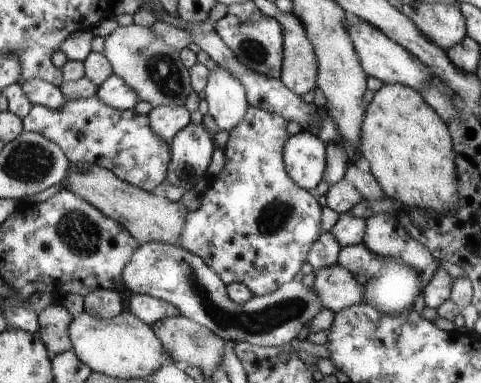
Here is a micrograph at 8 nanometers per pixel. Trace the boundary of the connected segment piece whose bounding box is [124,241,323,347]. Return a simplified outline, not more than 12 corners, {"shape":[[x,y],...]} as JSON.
{"shape":[[140,244],[126,295],[178,308],[226,342],[282,346],[323,308],[301,280],[238,304],[202,257]]}

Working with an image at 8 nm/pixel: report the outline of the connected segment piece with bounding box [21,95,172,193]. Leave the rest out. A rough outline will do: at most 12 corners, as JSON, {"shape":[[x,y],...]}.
{"shape":[[90,98],[36,104],[26,132],[72,164],[151,192],[172,162],[146,114]]}

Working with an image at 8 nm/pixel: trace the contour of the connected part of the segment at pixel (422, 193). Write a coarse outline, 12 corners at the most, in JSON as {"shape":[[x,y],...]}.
{"shape":[[383,84],[362,156],[386,195],[460,208],[454,142],[417,89]]}

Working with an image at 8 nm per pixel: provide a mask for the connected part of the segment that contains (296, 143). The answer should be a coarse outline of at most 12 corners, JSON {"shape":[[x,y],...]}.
{"shape":[[301,130],[285,144],[289,176],[315,188],[328,170],[328,146]]}

